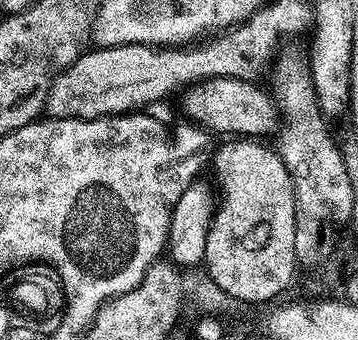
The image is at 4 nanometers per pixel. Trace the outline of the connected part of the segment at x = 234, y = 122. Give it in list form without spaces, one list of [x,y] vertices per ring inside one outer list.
[[[231,78],[202,82],[185,94],[185,112],[189,115],[186,117],[210,133],[222,132],[225,138],[269,138],[265,136],[282,127],[283,109],[259,85],[251,80]]]

